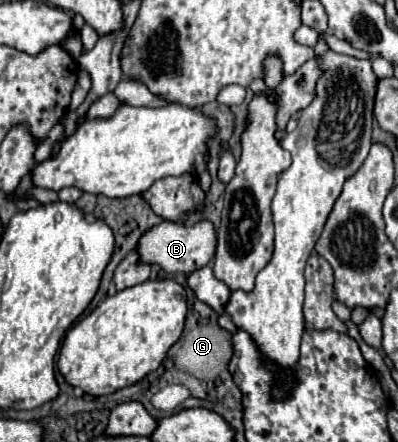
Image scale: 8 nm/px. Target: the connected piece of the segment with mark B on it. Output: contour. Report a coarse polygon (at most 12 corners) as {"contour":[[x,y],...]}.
{"contour":[[163,220],[139,238],[139,260],[165,272],[215,256],[213,224]]}

